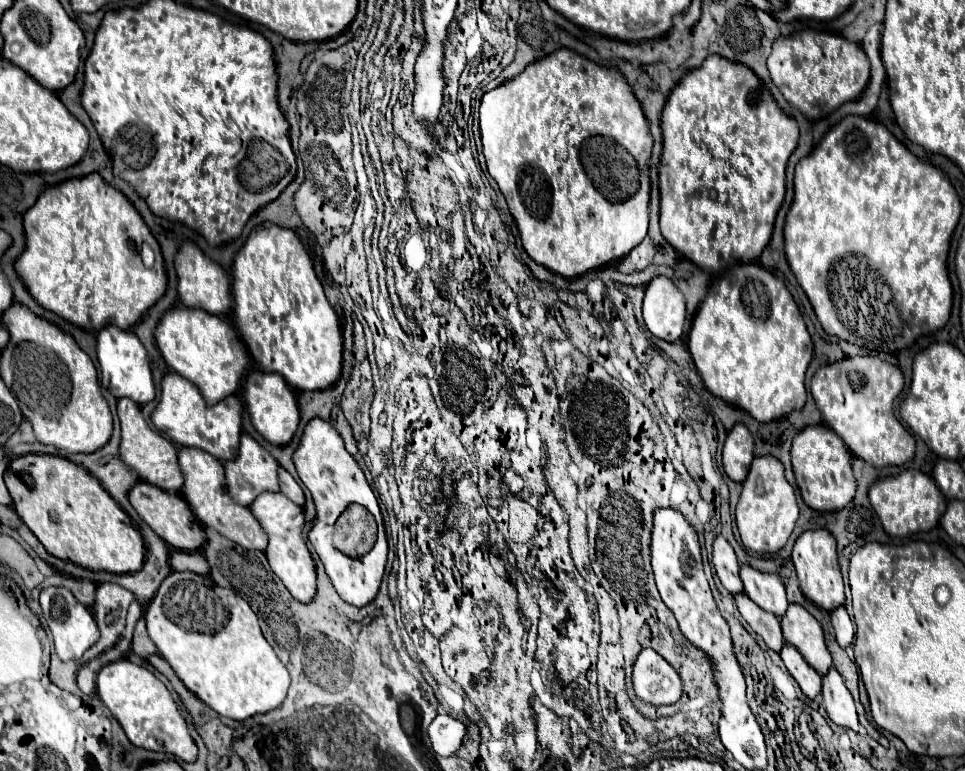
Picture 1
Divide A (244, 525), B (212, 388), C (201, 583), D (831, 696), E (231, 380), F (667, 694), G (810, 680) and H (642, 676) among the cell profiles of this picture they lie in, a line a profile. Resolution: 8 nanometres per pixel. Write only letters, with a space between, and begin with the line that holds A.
A
B E
C
D
F H
G

